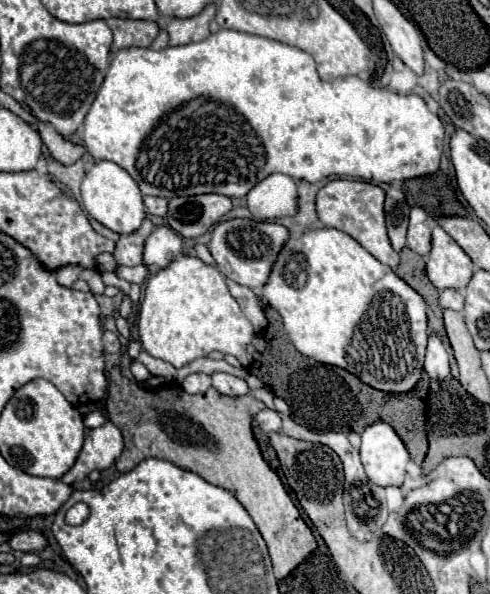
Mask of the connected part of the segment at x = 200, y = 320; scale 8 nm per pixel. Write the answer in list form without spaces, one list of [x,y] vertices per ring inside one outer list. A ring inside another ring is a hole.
[[[180,255],[170,267],[148,279],[138,311],[138,335],[144,351],[174,367],[188,365],[210,351],[230,353],[244,367],[252,363],[252,355],[246,351],[254,337],[252,323],[230,295],[222,273],[198,257]]]

